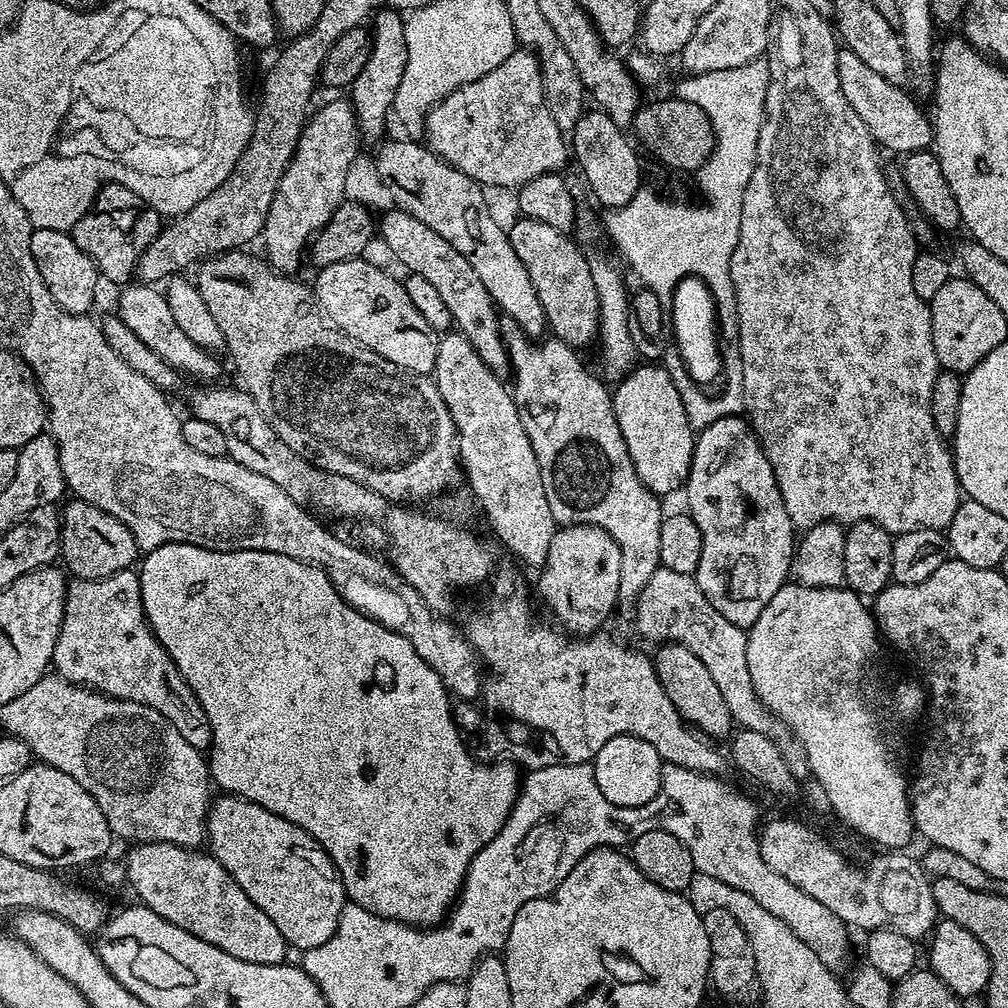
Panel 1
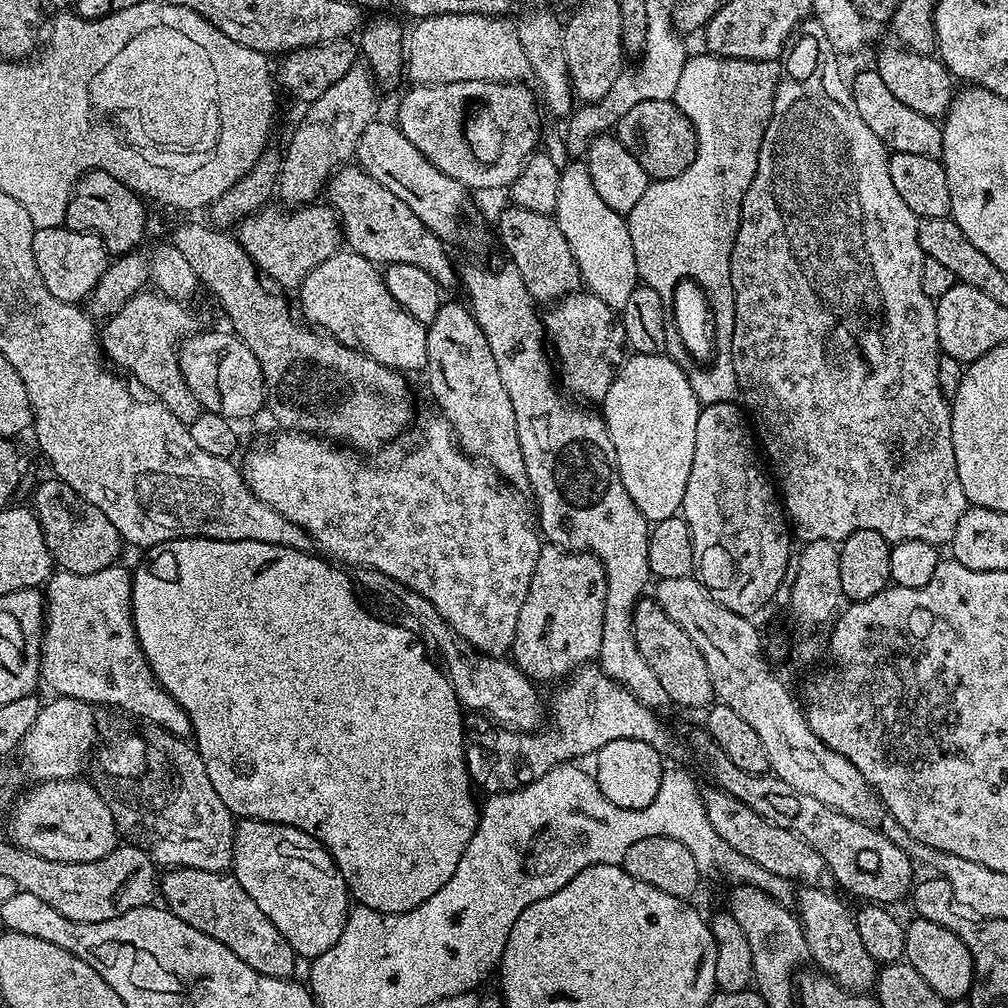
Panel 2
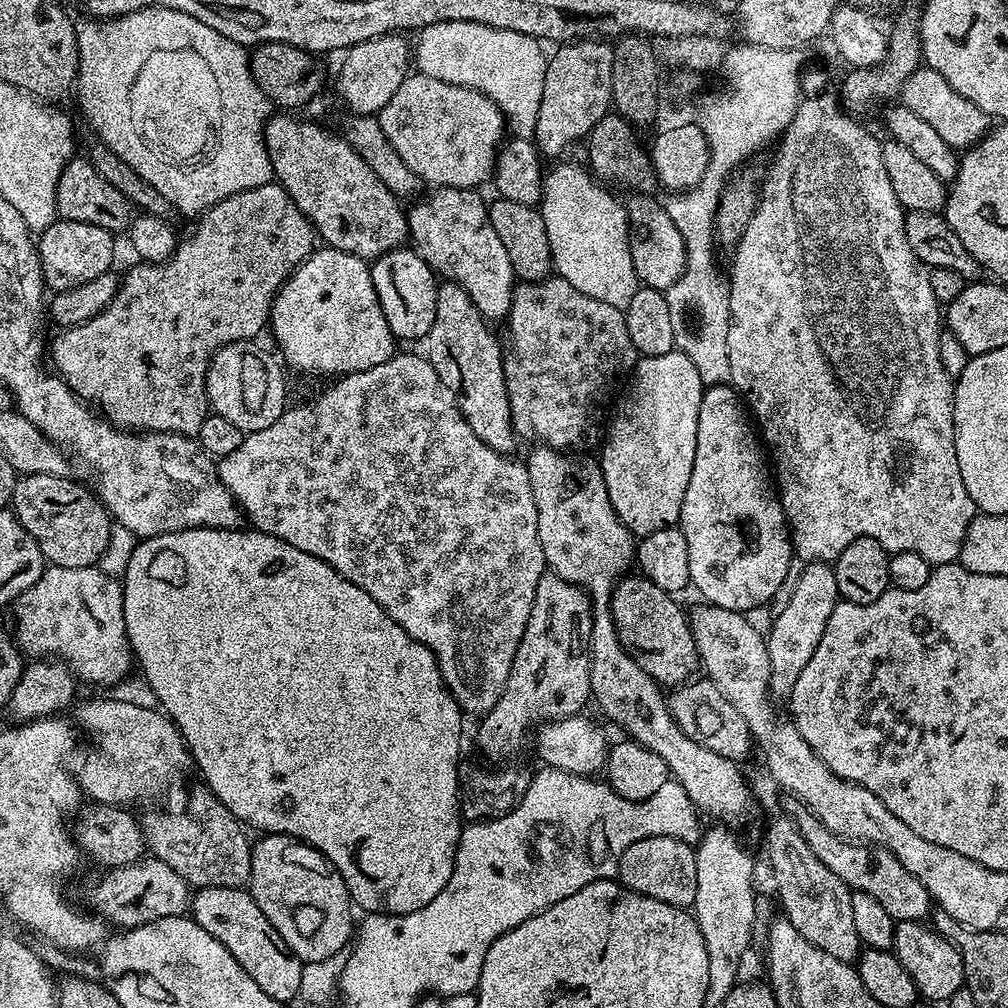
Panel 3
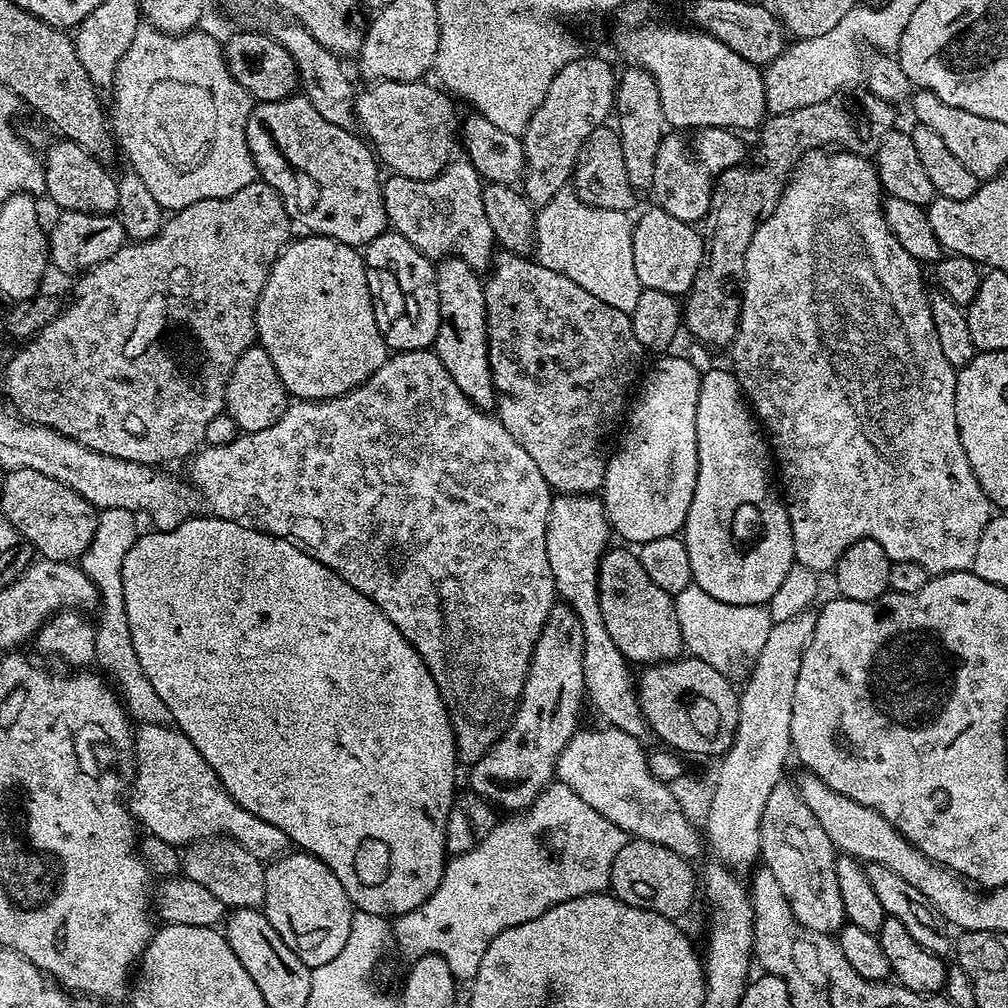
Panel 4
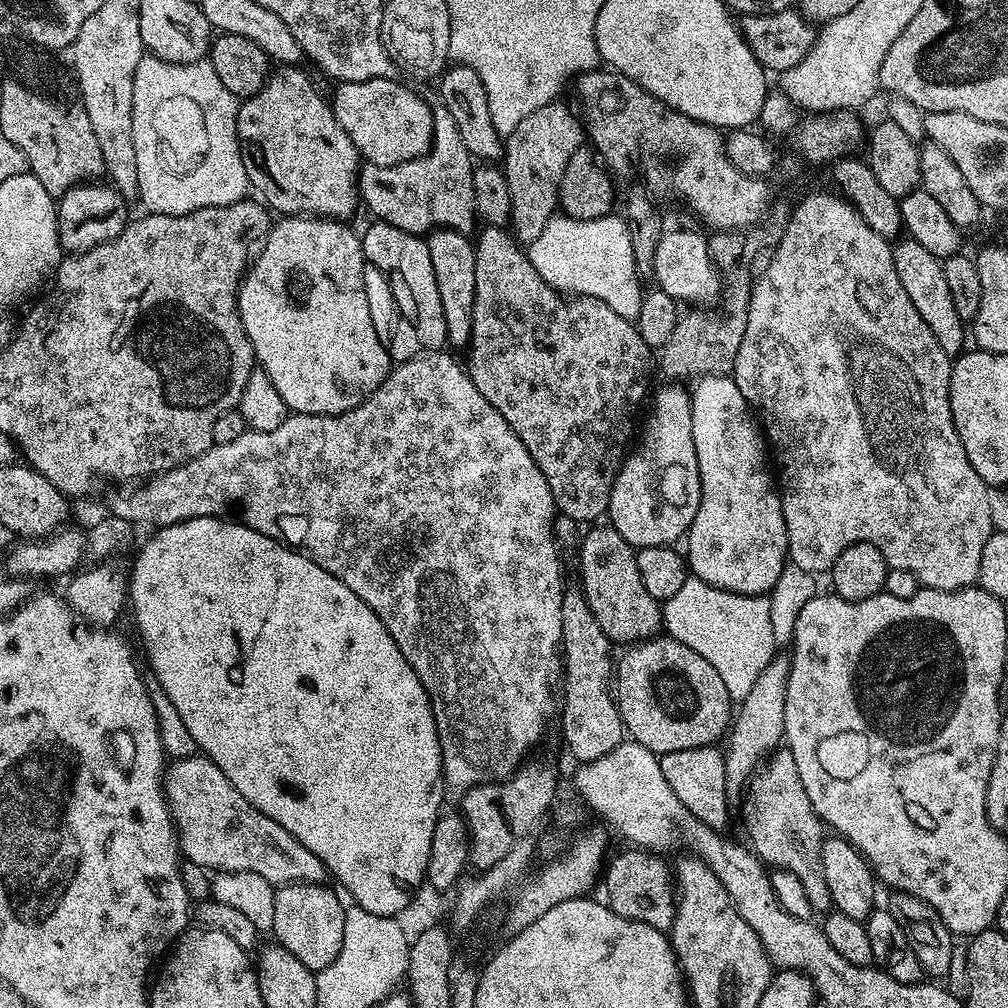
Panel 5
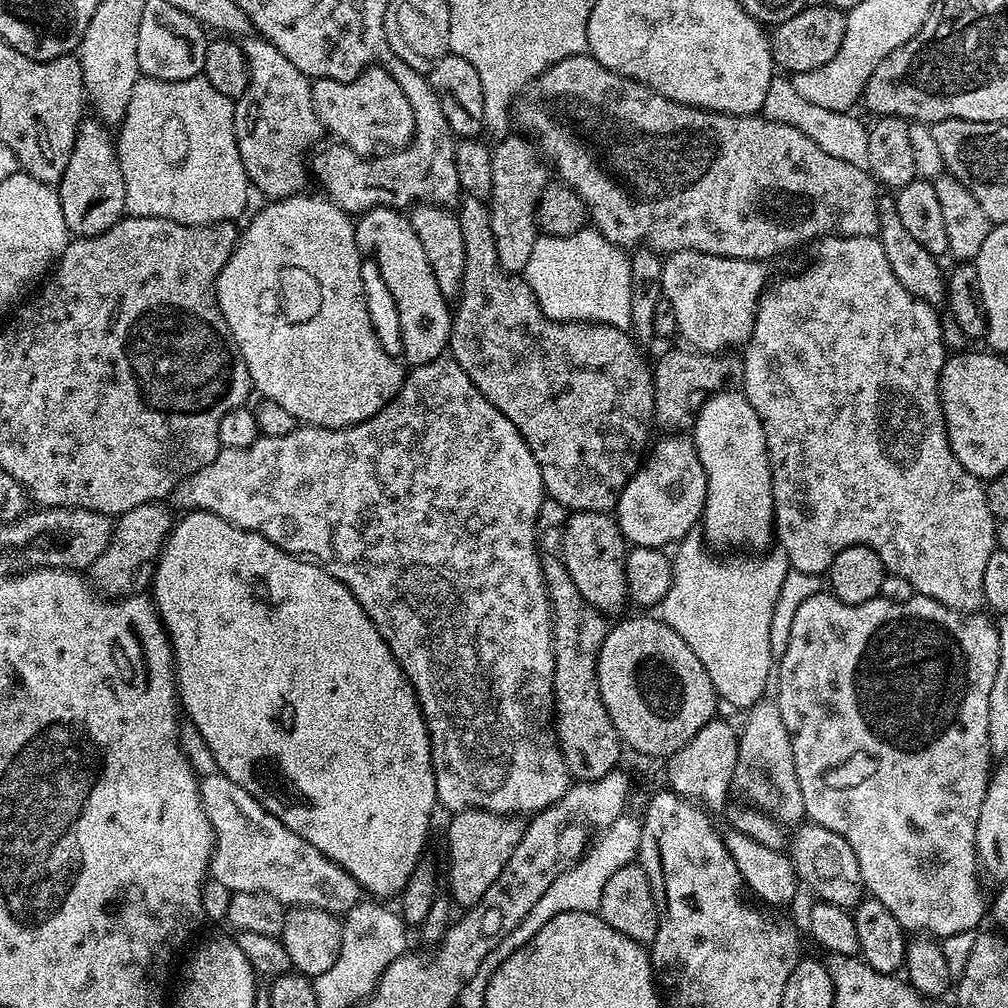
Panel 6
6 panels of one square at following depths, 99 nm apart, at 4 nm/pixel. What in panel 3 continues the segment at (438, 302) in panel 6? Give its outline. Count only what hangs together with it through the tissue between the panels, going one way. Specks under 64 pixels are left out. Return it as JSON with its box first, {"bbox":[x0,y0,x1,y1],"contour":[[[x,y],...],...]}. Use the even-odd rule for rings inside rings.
{"bbox":[371,247,438,341],"contour":[[[411,247],[395,248],[371,261],[372,281],[397,341],[420,340],[427,337],[430,326],[434,326],[434,314],[438,310],[438,277],[430,265]]]}

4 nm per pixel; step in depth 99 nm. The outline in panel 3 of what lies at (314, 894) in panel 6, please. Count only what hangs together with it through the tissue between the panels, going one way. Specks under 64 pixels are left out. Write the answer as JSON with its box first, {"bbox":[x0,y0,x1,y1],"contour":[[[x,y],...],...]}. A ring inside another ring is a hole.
{"bbox":[75,698,193,806],"contour":[[[111,698],[84,700],[78,704],[75,705],[75,723],[81,729],[84,727],[96,743],[96,749],[85,758],[84,765],[81,766],[80,772],[78,771],[80,789],[89,801],[133,806],[132,804],[140,804],[143,800],[160,800],[175,784],[182,783],[188,768],[193,767],[192,756],[188,753],[180,731],[176,729],[176,723],[164,715],[163,711],[155,707],[134,706],[134,702],[120,702]]]}

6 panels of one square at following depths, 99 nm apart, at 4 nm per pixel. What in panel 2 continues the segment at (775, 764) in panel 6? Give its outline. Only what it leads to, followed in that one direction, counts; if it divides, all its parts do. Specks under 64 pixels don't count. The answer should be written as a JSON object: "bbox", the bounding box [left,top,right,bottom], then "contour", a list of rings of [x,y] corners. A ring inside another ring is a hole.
{"bbox":[794,886,878,993],"contour":[[[824,886],[801,887],[794,904],[798,909],[800,925],[804,928],[811,963],[816,963],[813,965],[819,971],[831,976],[848,992],[871,993],[876,987],[878,965],[874,958],[870,958],[866,946],[862,946],[853,909],[848,909],[834,893],[827,892]]]}

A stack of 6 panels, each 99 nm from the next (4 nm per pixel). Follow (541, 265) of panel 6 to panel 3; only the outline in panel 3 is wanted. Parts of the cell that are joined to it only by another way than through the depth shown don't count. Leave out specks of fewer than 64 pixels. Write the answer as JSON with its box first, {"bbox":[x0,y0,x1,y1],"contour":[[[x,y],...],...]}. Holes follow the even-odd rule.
{"bbox":[538,164,638,309],"contour":[[[560,164],[557,168],[548,168],[544,178],[544,197],[538,205],[542,222],[546,222],[546,238],[550,238],[552,266],[555,275],[561,276],[574,290],[598,298],[618,309],[625,309],[634,298],[638,287],[634,262],[630,258],[628,245],[628,210],[619,204],[608,192],[603,183],[597,182],[587,167],[579,168],[576,164]]]}

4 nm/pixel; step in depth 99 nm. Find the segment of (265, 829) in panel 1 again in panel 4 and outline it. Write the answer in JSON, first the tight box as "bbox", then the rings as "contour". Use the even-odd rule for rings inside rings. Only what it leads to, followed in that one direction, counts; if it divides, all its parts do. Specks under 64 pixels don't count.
{"bbox":[262,850,354,968],"contour":[[[303,850],[285,854],[264,870],[266,894],[262,911],[270,926],[278,930],[282,942],[306,962],[308,968],[326,966],[346,946],[354,905],[342,882],[317,856]]]}

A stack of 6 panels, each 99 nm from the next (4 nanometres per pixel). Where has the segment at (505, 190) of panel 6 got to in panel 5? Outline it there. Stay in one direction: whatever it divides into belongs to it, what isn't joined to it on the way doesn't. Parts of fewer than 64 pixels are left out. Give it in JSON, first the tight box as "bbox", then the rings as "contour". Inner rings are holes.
{"bbox":[502,102,586,246],"contour":[[[553,102],[534,110],[525,118],[518,130],[504,140],[502,171],[510,190],[512,218],[510,231],[521,245],[527,246],[542,234],[546,222],[557,215],[560,203],[560,183],[566,174],[566,162],[570,154],[582,147],[586,140],[584,125],[577,113],[561,102]]]}

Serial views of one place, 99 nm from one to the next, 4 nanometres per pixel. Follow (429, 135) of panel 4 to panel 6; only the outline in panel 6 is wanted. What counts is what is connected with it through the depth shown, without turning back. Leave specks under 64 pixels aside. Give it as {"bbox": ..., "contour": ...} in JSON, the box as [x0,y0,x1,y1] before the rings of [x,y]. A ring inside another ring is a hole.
{"bbox":[312,66,414,156],"contour":[[[369,66],[364,69],[364,72],[357,80],[351,80],[350,82],[334,82],[333,80],[312,80],[312,101],[314,102],[314,110],[318,114],[320,123],[324,125],[325,129],[329,133],[333,132],[335,139],[339,143],[343,144],[345,148],[354,150],[360,156],[375,156],[383,153],[385,150],[395,150],[397,148],[404,148],[412,140],[414,134],[414,112],[410,110],[410,102],[406,98],[406,94],[402,94],[402,86],[399,79],[395,75],[392,76],[387,67],[384,66]]]}

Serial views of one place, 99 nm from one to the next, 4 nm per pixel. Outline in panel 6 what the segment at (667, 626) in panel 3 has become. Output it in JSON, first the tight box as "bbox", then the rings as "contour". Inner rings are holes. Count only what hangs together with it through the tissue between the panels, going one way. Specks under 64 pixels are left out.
{"bbox":[558,511,630,614],"contour":[[[573,511],[562,529],[558,551],[566,570],[570,570],[570,578],[574,578],[574,586],[578,586],[578,594],[582,594],[582,598],[586,598],[586,602],[590,602],[590,606],[594,606],[605,614],[623,610],[624,600],[626,604],[629,599],[628,583],[626,582],[626,558],[630,548],[622,530],[609,513]]]}

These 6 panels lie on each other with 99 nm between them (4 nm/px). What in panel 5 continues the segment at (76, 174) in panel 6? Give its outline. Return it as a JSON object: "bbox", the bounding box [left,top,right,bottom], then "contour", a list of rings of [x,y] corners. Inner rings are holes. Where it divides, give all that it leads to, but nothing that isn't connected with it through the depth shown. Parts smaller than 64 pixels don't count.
{"bbox":[56,182,130,254],"contour":[[[85,182],[66,190],[66,194],[58,197],[56,206],[61,249],[68,254],[79,254],[118,238],[130,222],[128,204],[126,197],[108,182]]]}

